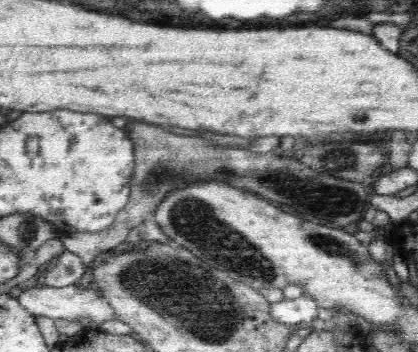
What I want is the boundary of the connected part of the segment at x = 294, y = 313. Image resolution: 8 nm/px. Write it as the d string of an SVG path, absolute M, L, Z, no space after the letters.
M301 296L297 299L283 298L281 301L270 303L269 316L273 320L287 324L312 322L318 317L317 302L313 296Z

